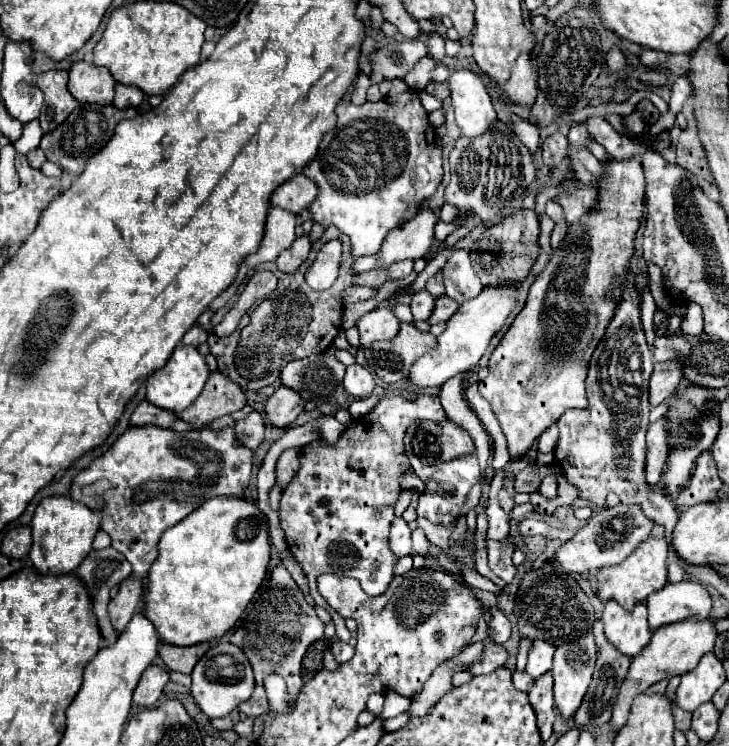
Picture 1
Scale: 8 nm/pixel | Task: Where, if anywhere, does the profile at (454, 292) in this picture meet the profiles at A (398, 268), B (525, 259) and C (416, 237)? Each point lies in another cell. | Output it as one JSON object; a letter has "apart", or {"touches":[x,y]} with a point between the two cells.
{"A":"apart","B":{"touches":[474,270]},"C":"apart"}

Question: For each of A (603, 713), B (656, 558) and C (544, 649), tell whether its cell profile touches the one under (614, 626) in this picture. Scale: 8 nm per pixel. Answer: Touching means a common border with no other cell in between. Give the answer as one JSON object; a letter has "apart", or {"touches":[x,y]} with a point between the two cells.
{"A":{"touches":[613,643]},"B":{"touches":[621,604]},"C":"apart"}

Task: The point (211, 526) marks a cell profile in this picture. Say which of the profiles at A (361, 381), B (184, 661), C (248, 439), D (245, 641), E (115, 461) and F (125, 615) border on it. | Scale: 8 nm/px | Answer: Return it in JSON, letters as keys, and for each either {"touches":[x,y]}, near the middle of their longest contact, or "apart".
{"A":"apart","B":{"touches":[186,645]},"C":"apart","D":{"touches":[247,605]},"E":{"touches":[180,522]},"F":{"touches":[143,594]}}

